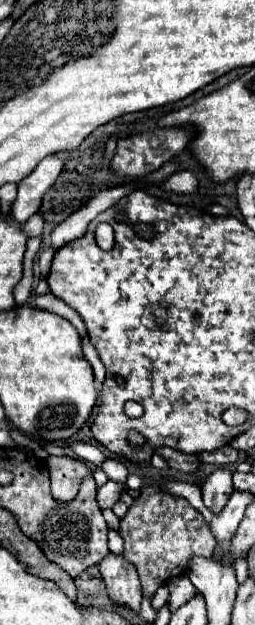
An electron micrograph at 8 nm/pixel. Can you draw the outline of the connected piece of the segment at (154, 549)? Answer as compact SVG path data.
M143 490L135 506L131 506L129 514L121 520L119 532L125 540L123 556L135 564L143 596L147 598L153 598L155 590L169 578L181 576L193 556L211 558L215 548L215 538L207 530L203 516L187 500L167 496L161 490Z

